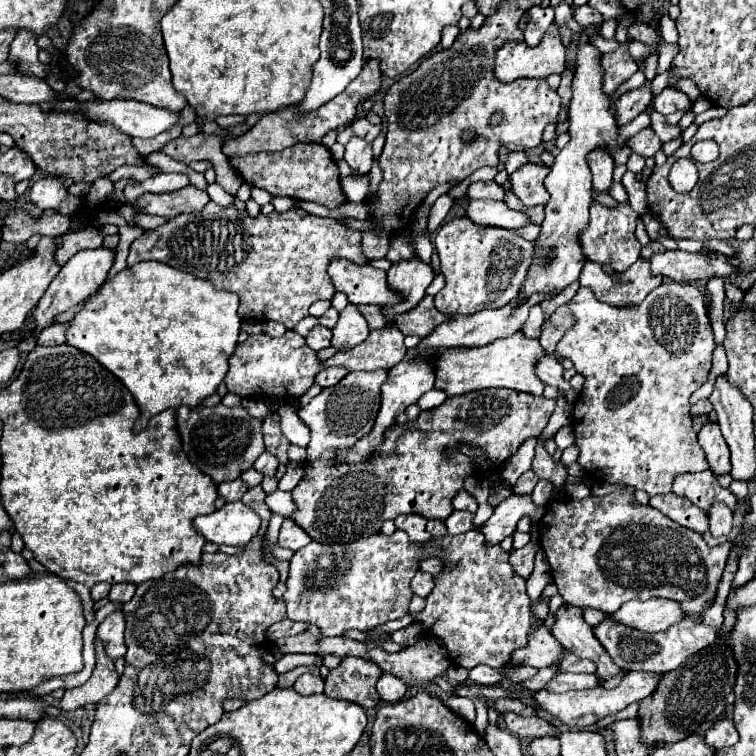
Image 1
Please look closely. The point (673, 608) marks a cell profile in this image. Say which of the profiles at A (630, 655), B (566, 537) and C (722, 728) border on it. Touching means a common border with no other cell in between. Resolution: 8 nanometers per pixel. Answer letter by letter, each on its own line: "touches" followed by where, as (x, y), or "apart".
A: touches (645, 631)
B: touches (653, 597)
C: apart

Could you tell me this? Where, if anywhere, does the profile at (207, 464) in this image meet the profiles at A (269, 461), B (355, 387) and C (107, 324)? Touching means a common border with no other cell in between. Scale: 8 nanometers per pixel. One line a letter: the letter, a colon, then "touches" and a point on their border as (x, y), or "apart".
A: touches (257, 457)
B: apart
C: touches (188, 407)

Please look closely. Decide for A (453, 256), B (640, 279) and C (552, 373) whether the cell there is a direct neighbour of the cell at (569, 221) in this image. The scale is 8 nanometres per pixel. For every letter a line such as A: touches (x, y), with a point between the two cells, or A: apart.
A: touches (529, 267)
B: touches (582, 270)
C: apart

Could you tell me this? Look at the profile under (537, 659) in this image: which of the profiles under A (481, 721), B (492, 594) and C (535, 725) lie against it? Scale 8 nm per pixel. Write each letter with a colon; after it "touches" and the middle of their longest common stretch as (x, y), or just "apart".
A: apart
B: touches (526, 644)
C: apart

